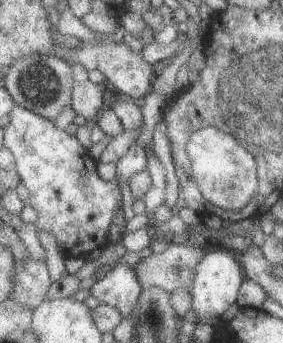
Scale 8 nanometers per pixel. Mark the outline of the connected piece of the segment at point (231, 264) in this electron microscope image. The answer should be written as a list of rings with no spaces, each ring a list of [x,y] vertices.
[[[217,249],[207,253],[199,263],[198,272],[195,273],[192,294],[192,311],[198,321],[208,321],[212,317],[221,317],[239,298],[243,283],[246,281],[245,269],[239,259],[239,254],[228,249]]]

